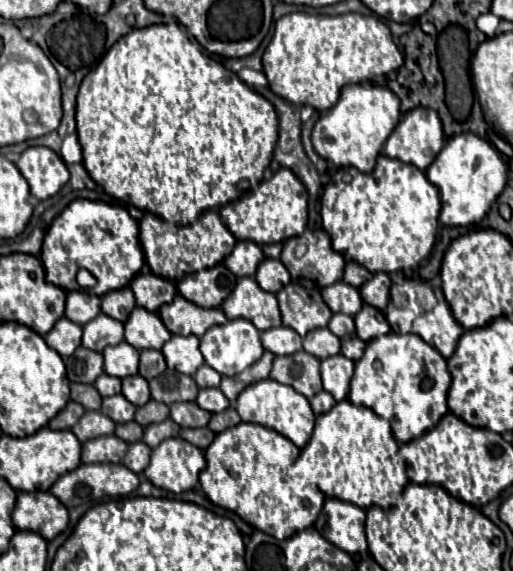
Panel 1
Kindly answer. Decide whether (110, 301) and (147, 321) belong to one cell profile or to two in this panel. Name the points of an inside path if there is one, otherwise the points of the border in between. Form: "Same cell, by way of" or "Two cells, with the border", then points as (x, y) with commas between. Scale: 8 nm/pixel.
Two cells, with the border (124, 323), (127, 322), (127, 319), (130, 317), (130, 314), (132, 313), (132, 310), (134, 310), (134, 308), (137, 305)

